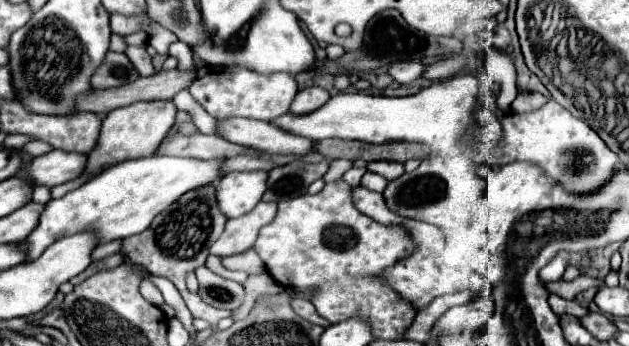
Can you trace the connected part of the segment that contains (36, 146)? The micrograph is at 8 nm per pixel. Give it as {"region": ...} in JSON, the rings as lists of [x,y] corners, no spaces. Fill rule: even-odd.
{"region":[[[28,141],[24,147],[22,147],[22,153],[26,153],[26,155],[42,155],[42,153],[46,153],[46,151],[50,151],[52,147],[50,145],[46,145],[46,143],[42,143],[42,141]]]}

